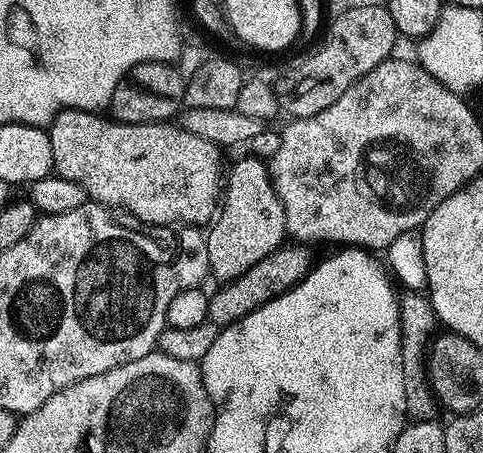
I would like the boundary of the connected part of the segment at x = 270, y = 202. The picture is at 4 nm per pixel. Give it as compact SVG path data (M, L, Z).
M244 155L231 169L229 166L220 208L212 224L205 230L205 235L208 273L218 283L234 281L244 275L248 267L260 263L260 259L270 253L275 253L287 240L284 207L270 181L270 170L265 160Z

